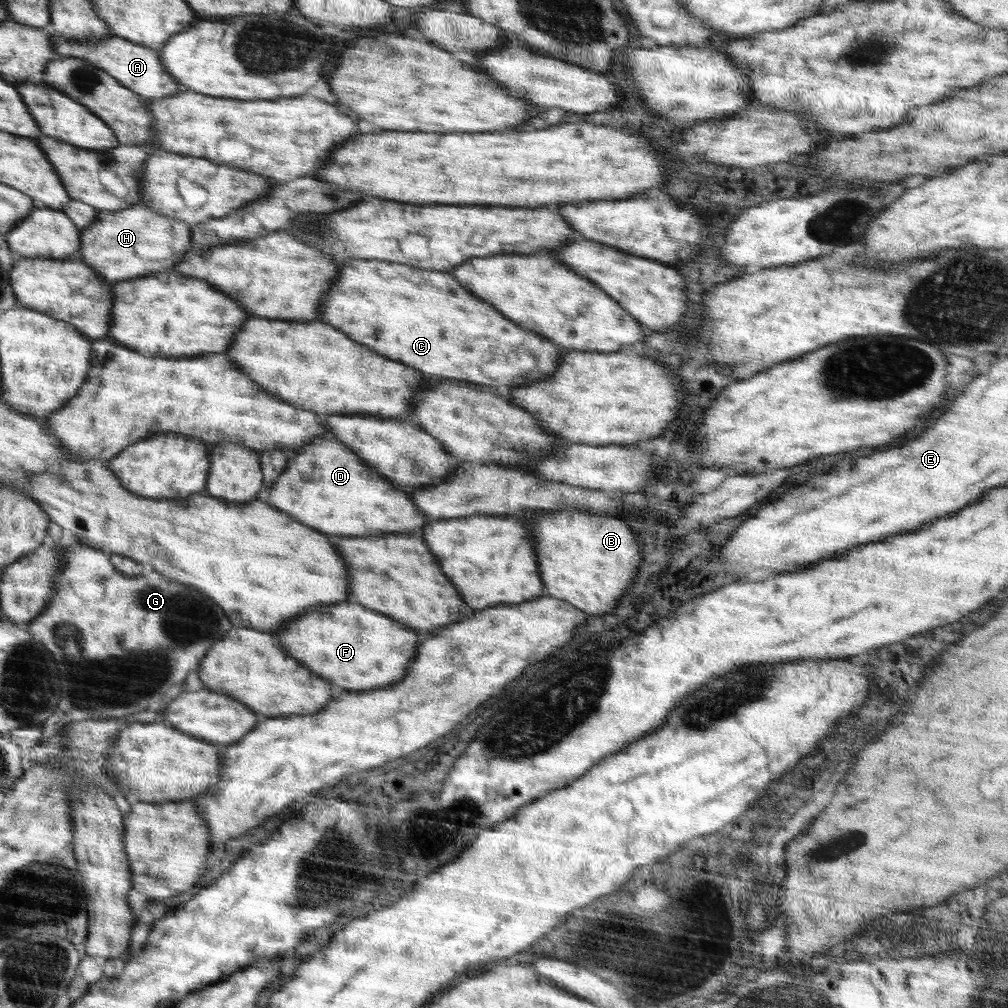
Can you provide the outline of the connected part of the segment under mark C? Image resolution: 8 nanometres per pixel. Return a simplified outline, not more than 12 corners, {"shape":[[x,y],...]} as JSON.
{"shape":[[350,259],[318,321],[434,379],[492,386],[482,366],[526,348],[448,271]]}

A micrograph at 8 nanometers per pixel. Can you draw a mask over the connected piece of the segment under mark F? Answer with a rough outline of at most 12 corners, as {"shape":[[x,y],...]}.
{"shape":[[358,604],[272,635],[339,691],[398,683],[418,636]]}

